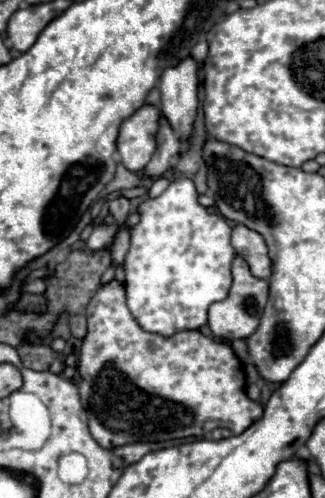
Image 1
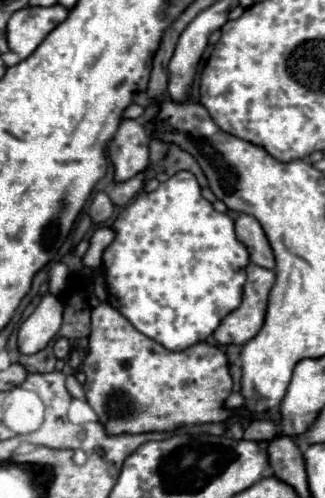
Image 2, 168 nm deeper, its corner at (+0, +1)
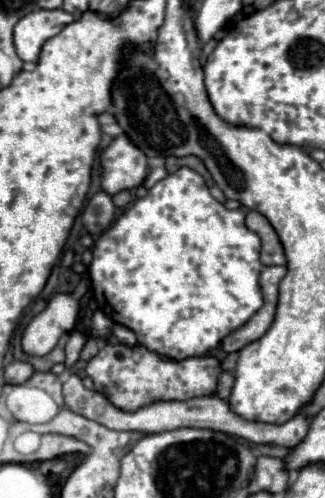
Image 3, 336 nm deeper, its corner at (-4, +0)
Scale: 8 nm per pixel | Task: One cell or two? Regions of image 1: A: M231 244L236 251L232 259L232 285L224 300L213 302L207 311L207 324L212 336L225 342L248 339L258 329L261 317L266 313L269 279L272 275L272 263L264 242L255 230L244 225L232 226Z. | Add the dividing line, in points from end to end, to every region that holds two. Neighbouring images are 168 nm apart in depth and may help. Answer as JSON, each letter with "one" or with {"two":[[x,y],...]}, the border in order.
{"A":{"two":[[236,255],[239,255],[247,263],[248,269],[256,277],[268,281]]}}

